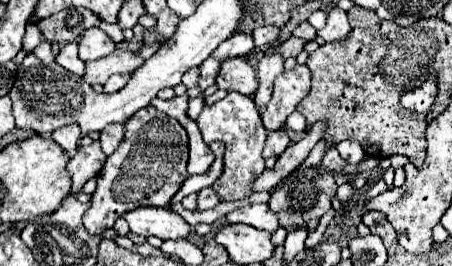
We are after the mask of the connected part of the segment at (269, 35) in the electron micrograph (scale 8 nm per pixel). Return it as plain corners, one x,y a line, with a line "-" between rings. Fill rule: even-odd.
274,25
260,27
260,29
256,29
256,31
252,33
252,37
254,37
254,45
256,45
256,47
268,45
268,43
272,43
272,41
278,39
278,33
280,33
280,29
274,27

